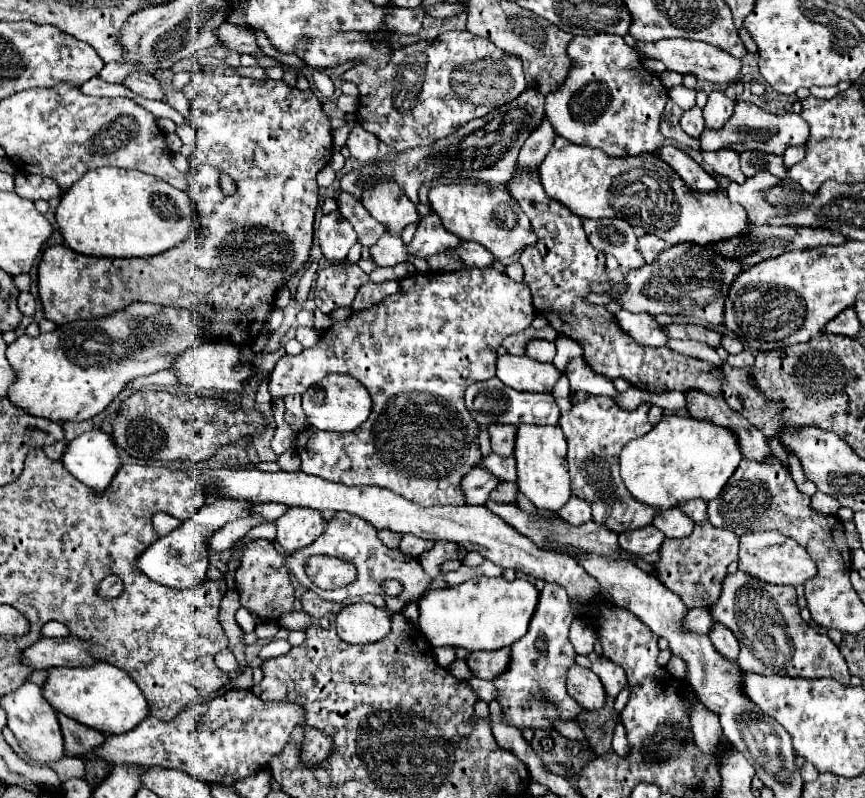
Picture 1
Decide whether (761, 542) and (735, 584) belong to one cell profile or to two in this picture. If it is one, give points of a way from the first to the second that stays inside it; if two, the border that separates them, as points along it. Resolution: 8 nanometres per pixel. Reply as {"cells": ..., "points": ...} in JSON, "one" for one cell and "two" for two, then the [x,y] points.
{"cells":"two","points":[[738,571],[748,572],[748,575],[756,577],[756,579],[764,580],[765,582],[771,584],[789,585],[795,587]]}

